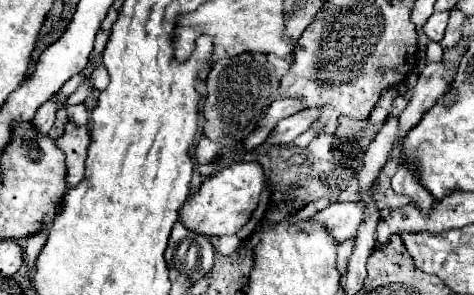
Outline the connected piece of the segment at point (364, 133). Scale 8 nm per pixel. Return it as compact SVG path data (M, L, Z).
M350 117L338 119L336 139L338 149L344 157L344 167L358 173L362 169L362 159L368 149L368 145L374 141L376 133L380 131L380 125L372 125L370 119L366 121L352 121Z

